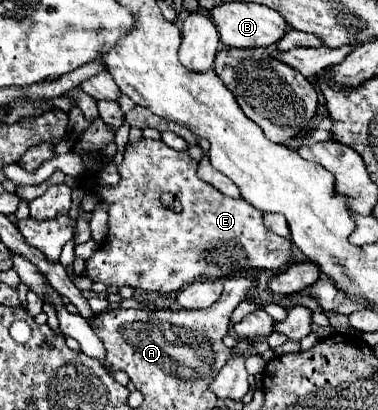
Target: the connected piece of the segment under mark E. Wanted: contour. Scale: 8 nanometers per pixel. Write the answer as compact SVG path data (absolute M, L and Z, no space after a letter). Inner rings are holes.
M140 138L140 140L128 140L128 144L124 146L124 160L122 164L118 164L118 174L120 174L120 184L116 186L104 186L98 182L98 178L88 178L88 174L98 174L98 172L86 172L84 176L78 178L78 188L92 188L94 194L106 204L106 210L108 210L108 236L104 240L104 246L100 246L96 250L96 254L86 260L86 276L92 280L92 282L102 282L106 288L110 286L116 286L116 288L124 288L124 286L130 286L130 288L140 288L140 290L154 290L154 292L166 292L166 294L172 294L172 292L178 292L180 288L196 282L196 280L216 280L216 278L230 278L234 274L242 274L242 270L272 270L272 272L278 272L280 268L284 268L292 258L294 258L294 252L292 252L292 242L278 236L278 234L272 234L264 222L262 222L262 212L254 206L250 206L246 200L238 198L228 198L224 196L222 192L218 192L214 186L202 182L198 178L198 162L194 158L188 156L188 152L178 152L178 150L172 150L170 146L166 146L164 142L156 142L156 140L148 140L148 138ZM162 192L172 192L180 204L182 204L182 212L180 214L174 214L170 208L164 208L162 202L160 202L160 196Z

